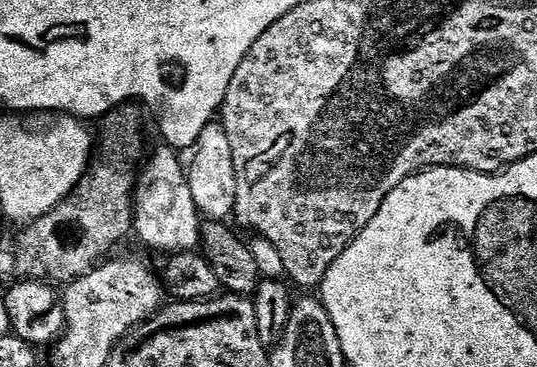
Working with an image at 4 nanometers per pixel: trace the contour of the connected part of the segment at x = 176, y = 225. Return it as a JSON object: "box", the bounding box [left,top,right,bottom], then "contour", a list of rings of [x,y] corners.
{"box":[133,149,202,253],"contour":[[[160,149],[161,151],[157,151],[153,155],[153,160],[150,161],[149,164],[145,167],[145,172],[140,172],[139,178],[135,183],[135,202],[133,204],[133,231],[135,235],[138,235],[139,238],[142,239],[143,242],[146,243],[149,247],[154,247],[157,251],[169,251],[168,253],[189,253],[194,250],[200,244],[201,241],[201,225],[202,225],[202,216],[200,215],[197,207],[195,205],[195,200],[191,195],[191,185],[189,184],[189,177],[187,174],[186,164],[183,162],[181,164],[182,156],[178,154],[178,152],[172,149]]]}

